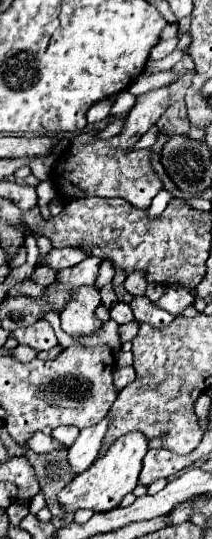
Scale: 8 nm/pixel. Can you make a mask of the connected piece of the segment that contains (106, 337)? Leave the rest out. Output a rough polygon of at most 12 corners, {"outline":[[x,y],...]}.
{"outline":[[106,321],[101,329],[81,338],[84,347],[107,345],[120,351],[118,323]]}

